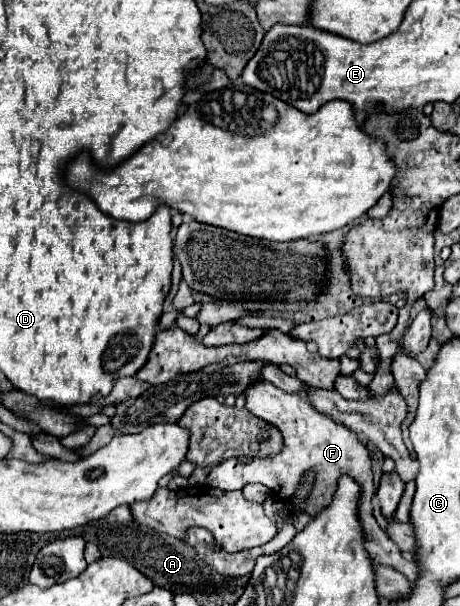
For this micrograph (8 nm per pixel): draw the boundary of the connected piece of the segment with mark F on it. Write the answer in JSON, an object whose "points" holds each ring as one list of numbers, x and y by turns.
{"points":[[257,378,257,382,253,382,253,386,249,386,249,390,245,390,243,394,245,398,245,410,249,410,253,416,271,422,273,426,277,426,285,438,285,448,281,450,281,454,273,456,273,458,255,458,249,466,241,466,237,460,227,460,225,464,219,464,217,468,213,468,207,476,207,484,211,484,213,488,219,490,241,490,243,484,247,482,259,482,263,486,267,486,271,492,281,494,281,492,295,492,295,486,299,482,299,478,303,476,305,470,313,468,317,472,315,478,315,488,313,494,309,496,309,504,307,510,311,516,315,516,317,510,325,508,335,492,337,480,343,474,353,476,361,488,363,488,363,496,361,496,361,504,359,504,359,516,361,516,361,524,367,536,367,552,371,554,371,558,375,562,381,562,381,566,393,566,395,570,401,570,401,574,405,574,409,578,411,584,417,582,417,578,421,578,421,568,417,566,417,562,407,562,399,548,393,544,393,540,379,528,377,520,371,514,371,498,375,494,373,488,373,478,371,478,371,460,369,460,369,452,367,448,357,440,357,434,347,430,345,426,333,422,329,416,317,412,307,398,301,398,301,394,285,394,283,390,277,390,273,384]]}

